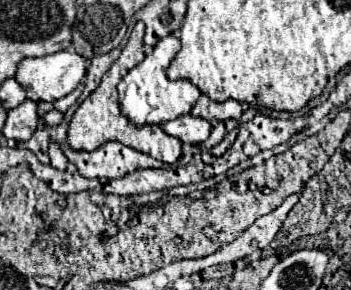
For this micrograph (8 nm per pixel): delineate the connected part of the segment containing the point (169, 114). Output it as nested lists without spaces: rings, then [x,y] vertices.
[[[174,35],[160,39],[158,45],[154,47],[154,51],[150,55],[146,55],[146,59],[142,63],[138,63],[134,69],[130,69],[128,75],[120,81],[120,85],[118,85],[120,107],[122,107],[122,113],[134,125],[138,125],[138,127],[142,127],[142,125],[164,125],[164,123],[180,117],[180,115],[190,113],[190,109],[198,101],[200,89],[196,85],[192,85],[186,79],[170,81],[166,77],[166,69],[178,51],[180,51],[180,41]]]

